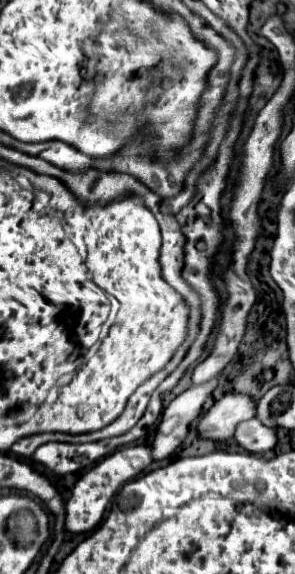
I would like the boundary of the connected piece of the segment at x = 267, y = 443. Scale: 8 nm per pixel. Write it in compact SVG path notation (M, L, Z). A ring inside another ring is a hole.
M256 418L244 420L234 430L234 440L238 446L242 446L246 452L266 452L274 448L276 444L276 432L270 428L264 428Z

